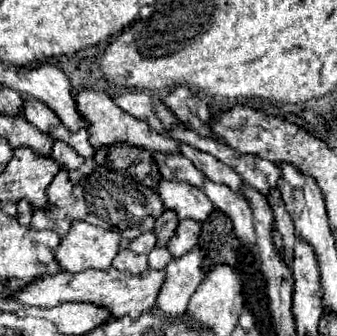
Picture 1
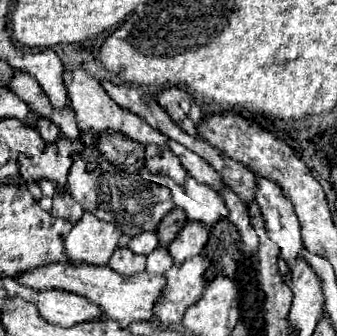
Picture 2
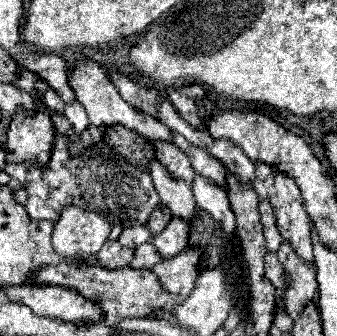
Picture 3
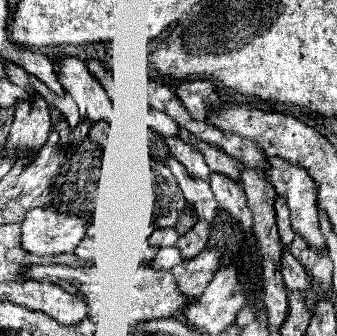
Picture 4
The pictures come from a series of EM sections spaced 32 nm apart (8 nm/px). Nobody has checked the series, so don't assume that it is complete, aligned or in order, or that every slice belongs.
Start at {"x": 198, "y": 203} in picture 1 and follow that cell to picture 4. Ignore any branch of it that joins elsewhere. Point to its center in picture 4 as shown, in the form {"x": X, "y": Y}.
{"x": 200, "y": 196}

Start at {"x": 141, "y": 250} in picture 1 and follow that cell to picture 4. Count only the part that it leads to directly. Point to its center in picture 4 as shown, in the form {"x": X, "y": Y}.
{"x": 169, "y": 237}

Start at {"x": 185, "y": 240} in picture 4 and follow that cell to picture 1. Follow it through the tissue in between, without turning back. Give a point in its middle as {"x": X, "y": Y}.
{"x": 186, "y": 238}

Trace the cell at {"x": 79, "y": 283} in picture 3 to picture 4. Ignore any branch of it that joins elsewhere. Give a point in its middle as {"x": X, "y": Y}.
{"x": 142, "y": 293}

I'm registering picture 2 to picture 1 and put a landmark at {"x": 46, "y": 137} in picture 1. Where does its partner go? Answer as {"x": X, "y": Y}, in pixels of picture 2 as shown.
{"x": 33, "y": 114}

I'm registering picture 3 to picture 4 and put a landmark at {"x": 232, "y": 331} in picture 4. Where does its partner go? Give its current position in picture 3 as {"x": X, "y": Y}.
{"x": 223, "y": 330}

